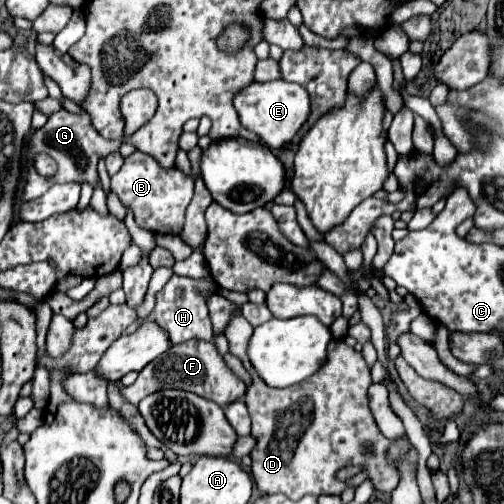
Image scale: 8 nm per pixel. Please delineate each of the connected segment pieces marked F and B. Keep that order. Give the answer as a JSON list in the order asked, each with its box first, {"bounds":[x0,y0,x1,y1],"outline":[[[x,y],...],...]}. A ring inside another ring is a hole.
[{"bounds":[120,342,246,406],"outline":[[[184,342],[182,346],[172,346],[156,360],[152,360],[136,378],[136,382],[128,388],[120,386],[120,394],[126,402],[138,406],[138,402],[150,394],[164,388],[180,388],[194,392],[206,400],[216,402],[218,406],[228,406],[234,400],[240,400],[246,392],[246,384],[226,366],[222,356],[218,354],[214,342]]]},{"bounds":[112,150,194,234],"outline":[[[136,150],[126,156],[120,172],[112,176],[112,192],[134,212],[134,220],[140,228],[160,234],[180,234],[184,226],[184,212],[192,200],[194,180],[186,178],[178,170],[162,170],[154,158]]]}]

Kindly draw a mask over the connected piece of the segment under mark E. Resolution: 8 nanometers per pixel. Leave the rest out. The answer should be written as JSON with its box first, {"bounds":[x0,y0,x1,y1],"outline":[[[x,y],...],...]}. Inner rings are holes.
{"bounds":[234,80,310,150],"outline":[[[272,80],[272,82],[250,82],[234,96],[234,108],[240,116],[244,128],[258,134],[260,142],[272,150],[280,150],[286,142],[294,138],[300,126],[306,122],[310,114],[310,98],[302,86],[286,82],[286,80]]]}

